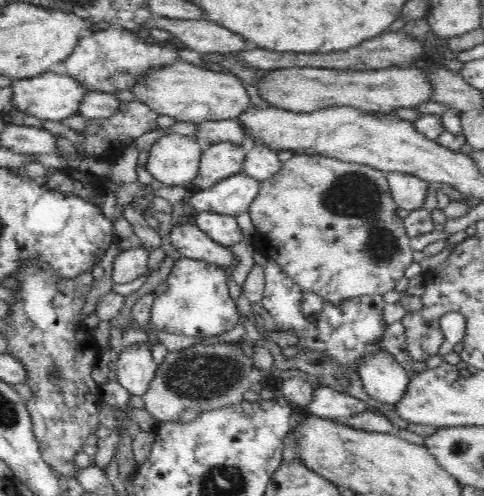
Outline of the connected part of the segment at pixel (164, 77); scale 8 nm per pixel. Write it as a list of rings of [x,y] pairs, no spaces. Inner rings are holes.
[[[179,59],[164,67],[150,66],[142,70],[128,90],[138,104],[150,107],[156,116],[170,116],[176,122],[200,124],[234,119],[249,105],[246,89],[232,73],[217,73]]]

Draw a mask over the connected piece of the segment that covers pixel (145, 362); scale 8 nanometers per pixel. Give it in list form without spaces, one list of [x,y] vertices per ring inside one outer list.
[[[144,345],[126,347],[117,360],[117,381],[132,396],[141,396],[149,392],[150,383],[157,373],[157,365],[151,350]]]

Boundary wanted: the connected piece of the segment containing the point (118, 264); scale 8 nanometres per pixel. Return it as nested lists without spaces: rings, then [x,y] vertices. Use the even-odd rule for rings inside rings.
[[[142,248],[122,251],[114,262],[113,286],[127,284],[148,273],[148,252]]]

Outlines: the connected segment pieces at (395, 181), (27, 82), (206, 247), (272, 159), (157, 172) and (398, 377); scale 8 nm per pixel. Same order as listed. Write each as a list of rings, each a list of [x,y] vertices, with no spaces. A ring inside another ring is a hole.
[[[404,172],[385,173],[390,196],[398,209],[407,211],[424,207],[428,182]]]
[[[50,70],[37,77],[13,80],[9,85],[12,88],[12,109],[34,116],[38,120],[64,120],[76,113],[76,108],[86,92],[76,85],[76,81],[61,74],[58,70]]]
[[[186,222],[176,224],[170,230],[172,247],[177,249],[182,256],[191,260],[204,260],[215,263],[220,268],[236,266],[237,260],[232,257],[229,248],[221,246],[211,240],[197,225]]]
[[[254,144],[247,146],[241,172],[260,182],[272,177],[280,167],[281,162],[274,151],[264,145]]]
[[[162,134],[150,149],[146,172],[163,186],[183,186],[198,174],[202,143],[180,134]]]
[[[393,356],[370,357],[361,366],[361,381],[372,400],[397,406],[406,396],[411,377]]]

